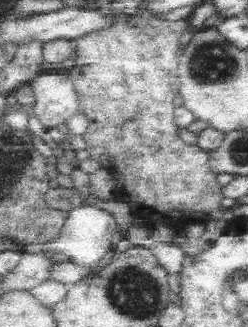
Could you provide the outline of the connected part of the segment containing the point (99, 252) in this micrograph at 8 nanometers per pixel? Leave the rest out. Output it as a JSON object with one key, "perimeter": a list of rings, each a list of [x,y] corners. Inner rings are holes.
{"perimeter":[[[82,204],[67,212],[58,238],[52,242],[46,242],[46,244],[26,244],[19,249],[19,253],[36,253],[42,250],[61,252],[68,257],[70,262],[78,266],[93,267],[106,256],[106,252],[110,250],[110,243],[117,238],[118,232],[114,216],[110,212],[96,208],[92,204]]]}

